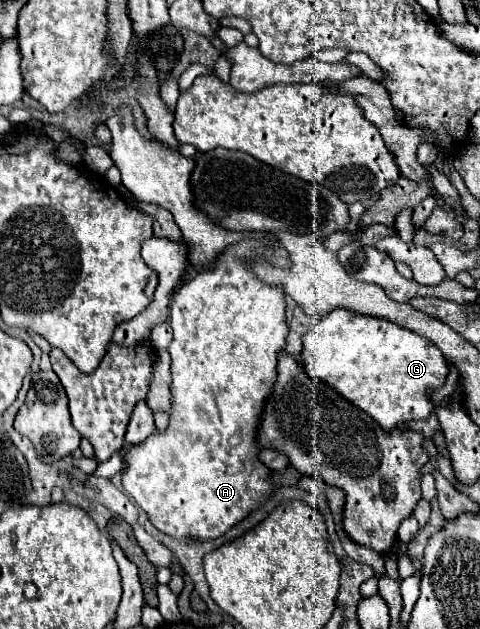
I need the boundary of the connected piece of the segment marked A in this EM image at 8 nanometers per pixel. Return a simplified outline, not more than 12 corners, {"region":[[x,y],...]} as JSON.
{"region":[[243,239],[173,293],[169,427],[125,453],[159,531],[215,539],[273,491],[255,427],[285,291]]}

